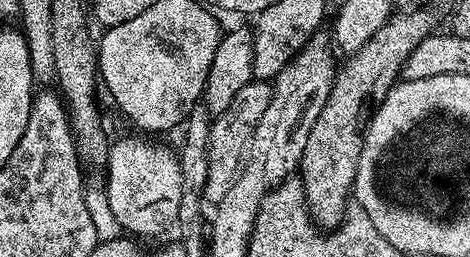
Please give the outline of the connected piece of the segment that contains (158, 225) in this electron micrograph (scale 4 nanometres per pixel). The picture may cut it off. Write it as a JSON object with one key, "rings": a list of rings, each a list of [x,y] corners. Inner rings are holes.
{"rings":[[[130,136],[127,140],[114,140],[106,159],[104,169],[104,187],[106,189],[106,208],[114,215],[114,220],[123,228],[123,233],[135,237],[158,236],[175,227],[180,214],[180,198],[182,197],[182,175],[177,155],[166,148],[157,148],[146,140],[137,140]]]}

